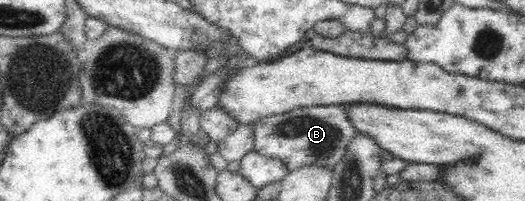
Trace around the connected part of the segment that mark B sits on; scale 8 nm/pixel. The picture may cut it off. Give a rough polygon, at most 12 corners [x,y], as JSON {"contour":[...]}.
{"contour":[[342,105],[253,122],[251,150],[288,173],[333,171],[355,134]]}

